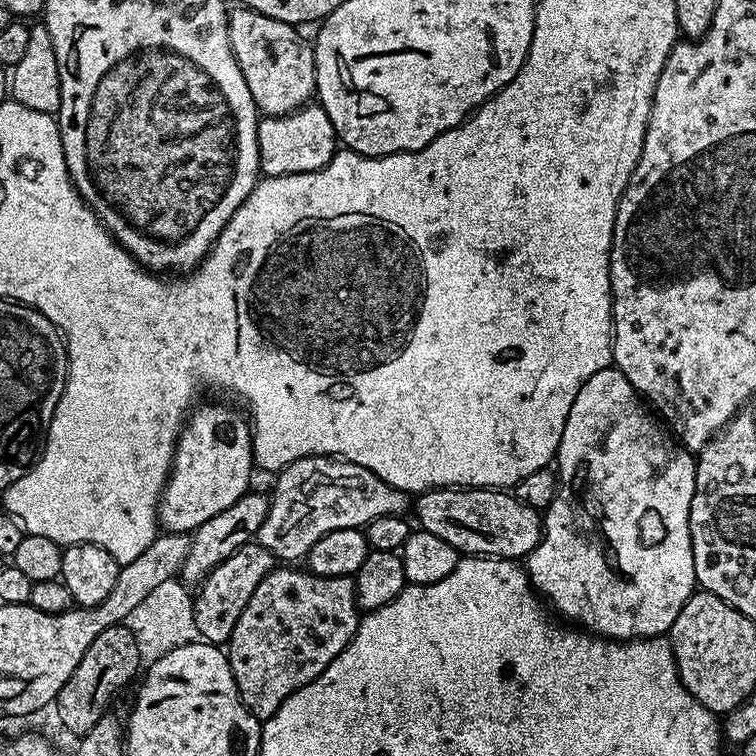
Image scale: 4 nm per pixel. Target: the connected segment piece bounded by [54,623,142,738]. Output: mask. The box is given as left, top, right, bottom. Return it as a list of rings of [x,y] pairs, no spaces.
[[[127,623],[104,628],[102,634],[98,634],[98,638],[90,642],[90,650],[82,654],[82,662],[74,666],[74,674],[66,678],[66,686],[58,690],[54,709],[56,708],[56,716],[60,719],[61,726],[66,731],[73,732],[73,737],[76,738],[94,730],[97,722],[109,711],[108,703],[115,698],[116,691],[126,687],[132,679],[135,681],[141,668],[138,645]]]

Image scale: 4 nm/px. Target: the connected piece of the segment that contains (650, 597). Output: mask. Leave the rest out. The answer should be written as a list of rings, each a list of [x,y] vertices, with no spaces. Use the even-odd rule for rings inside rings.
[[[613,366],[590,374],[582,390],[578,390],[574,406],[570,406],[570,414],[566,414],[566,430],[562,430],[562,442],[556,451],[554,471],[558,483],[554,498],[542,512],[544,533],[536,549],[526,558],[526,571],[533,588],[553,609],[556,607],[565,616],[565,621],[577,620],[581,629],[601,638],[623,642],[671,633],[674,618],[682,614],[682,606],[686,606],[686,602],[698,588],[690,538],[690,506],[696,485],[696,456],[669,435],[665,425],[646,407],[634,385],[620,373],[619,368]]]

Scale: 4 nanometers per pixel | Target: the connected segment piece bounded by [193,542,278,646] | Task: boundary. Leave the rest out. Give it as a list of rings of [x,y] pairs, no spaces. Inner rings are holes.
[[[257,542],[243,544],[230,558],[226,558],[206,579],[201,580],[194,592],[193,610],[197,623],[199,639],[217,646],[227,645],[234,634],[234,626],[238,626],[238,618],[242,610],[246,610],[246,602],[250,602],[254,590],[258,590],[258,582],[266,578],[272,569],[277,567],[278,560],[268,549]]]

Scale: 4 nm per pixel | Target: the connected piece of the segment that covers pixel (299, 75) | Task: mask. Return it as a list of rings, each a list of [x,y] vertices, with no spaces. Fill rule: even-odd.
[[[237,6],[228,18],[228,37],[232,53],[250,86],[257,109],[264,116],[285,116],[304,107],[316,90],[316,53],[313,45],[299,36],[286,22],[264,16],[253,8]]]

